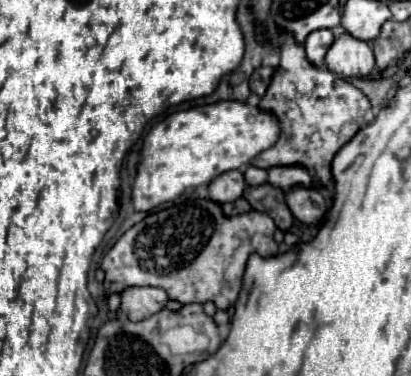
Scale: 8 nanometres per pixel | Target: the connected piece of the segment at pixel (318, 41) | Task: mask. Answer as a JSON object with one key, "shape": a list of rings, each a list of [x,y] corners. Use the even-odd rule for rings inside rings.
{"shape":[[[319,29],[319,31],[309,33],[309,37],[305,39],[305,51],[307,51],[307,59],[311,65],[315,65],[315,67],[323,65],[325,53],[331,47],[333,39],[335,39],[335,35],[331,29]]]}

